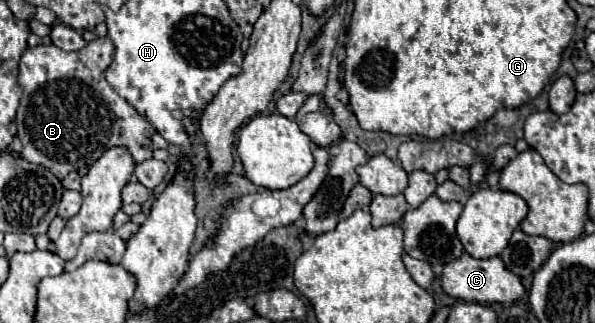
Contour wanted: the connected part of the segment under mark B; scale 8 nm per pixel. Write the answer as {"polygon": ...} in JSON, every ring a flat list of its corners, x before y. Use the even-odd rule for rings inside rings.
{"polygon":[[97,38,79,52,63,52,57,46,27,48,19,62,19,84,23,86,21,106,17,110,17,136,23,142,21,156,33,164,51,170,59,180,79,168,89,168,107,148,125,146,135,162,151,158,151,136,155,128,125,98,121,98,107,82,105,72,113,62,115,46,109,38]]}

